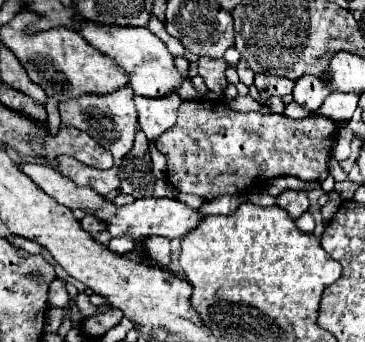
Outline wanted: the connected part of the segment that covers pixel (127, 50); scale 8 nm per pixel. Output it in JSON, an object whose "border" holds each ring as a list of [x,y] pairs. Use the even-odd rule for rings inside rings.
{"border":[[[84,24],[80,34],[102,54],[116,60],[130,76],[134,94],[148,98],[162,98],[180,88],[184,76],[176,70],[174,58],[160,38],[156,38],[148,28],[96,28],[96,24]]]}

